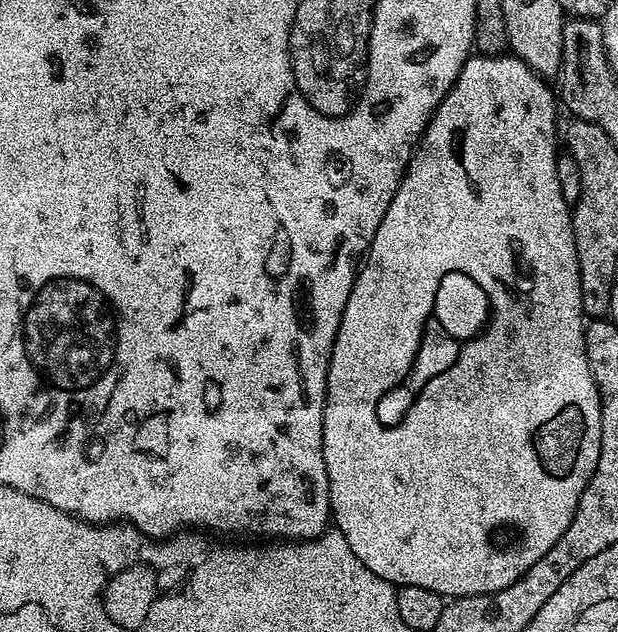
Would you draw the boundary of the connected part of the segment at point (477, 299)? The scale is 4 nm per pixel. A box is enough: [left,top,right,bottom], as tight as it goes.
[322,52,602,600]

